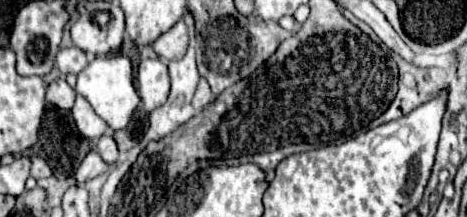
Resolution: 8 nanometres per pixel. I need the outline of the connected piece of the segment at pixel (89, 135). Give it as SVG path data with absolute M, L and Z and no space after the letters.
M76 95L76 103L72 107L72 115L74 115L74 123L78 127L78 131L86 137L86 139L98 139L104 133L108 133L108 125L106 121L102 121L94 109L90 107L90 103L82 97Z

